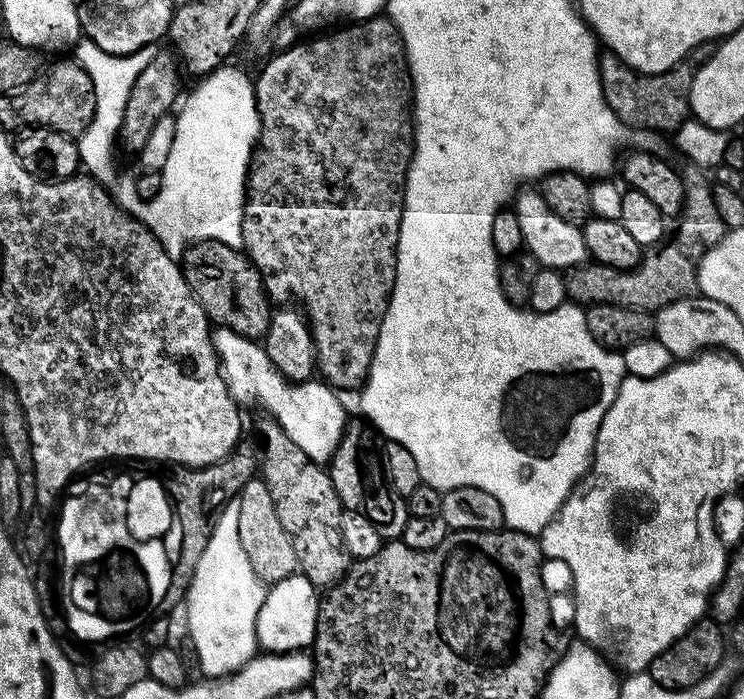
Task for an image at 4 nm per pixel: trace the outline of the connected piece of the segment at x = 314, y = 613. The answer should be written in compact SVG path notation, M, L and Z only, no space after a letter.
M303 574L287 576L277 584L271 585L257 614L255 638L257 645L268 654L299 653L307 649L316 637L320 602L321 597L318 595L316 585L311 584Z

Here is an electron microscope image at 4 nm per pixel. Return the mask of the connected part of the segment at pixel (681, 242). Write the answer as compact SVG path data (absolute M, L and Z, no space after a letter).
M714 211L704 212L700 217L690 214L689 216L684 216L679 223L680 222L681 224L676 228L676 233L674 233L673 236L671 233L671 235L653 251L657 251L653 256L645 255L634 268L611 268L605 264L585 262L579 264L576 268L567 269L567 271L563 273L563 278L566 282L568 300L580 306L613 304L619 308L632 308L635 312L655 314L659 312L660 309L670 306L679 300L684 300L687 296L693 295L693 293L697 291L696 267L700 265L700 259L704 256L704 252L710 250L719 242L726 229L722 218L718 218L718 214Z

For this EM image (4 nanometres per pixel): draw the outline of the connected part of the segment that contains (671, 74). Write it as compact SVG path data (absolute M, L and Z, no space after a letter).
M604 50L599 53L600 85L606 102L625 126L636 128L669 128L675 130L689 115L688 95L692 85L693 65L675 64L665 72L639 72L621 62L616 55Z

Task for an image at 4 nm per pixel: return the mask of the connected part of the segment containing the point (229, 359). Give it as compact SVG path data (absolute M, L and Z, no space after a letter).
M217 327L213 331L212 344L233 400L242 406L256 400L279 422L287 437L293 439L307 457L316 463L329 463L348 426L346 410L335 389L316 378L298 383L289 380L273 366L261 343L246 339L228 328Z

